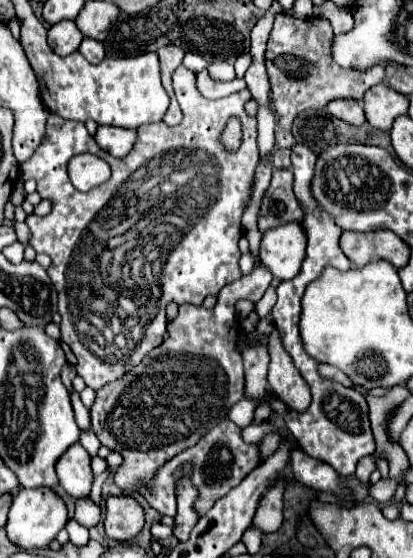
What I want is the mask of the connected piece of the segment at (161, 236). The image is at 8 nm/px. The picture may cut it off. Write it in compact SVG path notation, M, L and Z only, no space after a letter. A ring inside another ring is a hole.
M179 66L173 74L173 90L183 110L183 122L173 128L165 122L143 124L137 128L137 140L125 158L113 158L109 152L101 150L87 132L85 124L61 120L61 116L49 114L43 144L25 164L21 164L21 178L37 180L37 192L53 200L53 208L47 216L27 216L25 222L33 234L29 244L37 252L49 254L53 260L49 266L49 276L59 290L59 342L65 350L67 362L95 392L125 376L125 372L135 368L145 354L163 342L163 318L169 302L199 306L205 296L217 296L225 284L241 278L241 252L237 248L243 234L241 214L243 202L249 194L249 184L259 164L257 120L247 116L243 108L251 94L245 88L225 98L209 100L197 90L195 74L183 66ZM229 116L237 116L243 124L243 144L235 154L227 154L219 144L219 134ZM81 152L93 152L95 156L109 160L113 176L105 182L105 186L93 188L91 192L79 192L73 188L67 178L67 162L71 156ZM87 292L115 292L117 306L113 302L111 310L105 314L87 314Z

